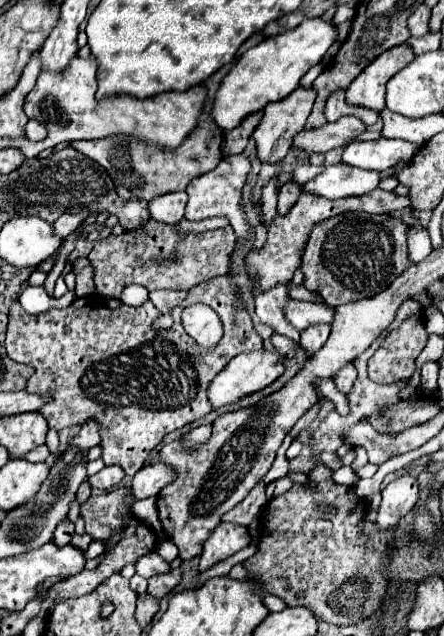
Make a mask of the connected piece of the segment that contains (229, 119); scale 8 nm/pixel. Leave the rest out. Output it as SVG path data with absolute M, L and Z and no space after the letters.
M312 17L302 21L298 27L280 33L278 37L268 37L256 47L242 53L238 63L222 79L220 91L216 93L216 101L212 109L212 117L216 125L224 131L230 131L246 115L250 115L250 109L264 109L268 101L284 99L288 93L292 93L298 87L298 81L310 67L322 63L324 55L336 41L338 41L336 23L332 19Z

